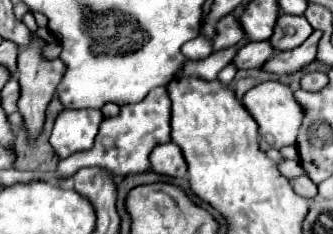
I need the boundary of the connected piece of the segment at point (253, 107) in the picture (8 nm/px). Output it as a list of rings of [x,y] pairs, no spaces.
[[[261,82],[255,88],[251,88],[245,98],[243,98],[245,108],[251,112],[251,116],[255,116],[255,122],[259,124],[259,138],[261,138],[261,150],[269,150],[269,148],[283,148],[283,146],[293,146],[297,142],[297,134],[303,122],[303,108],[299,106],[299,102],[293,96],[293,90],[281,82]]]

